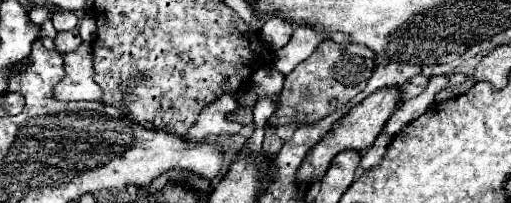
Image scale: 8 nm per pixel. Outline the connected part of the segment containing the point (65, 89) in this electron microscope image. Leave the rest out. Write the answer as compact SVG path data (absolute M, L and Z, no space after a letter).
M82 43L76 51L64 55L66 77L54 87L54 97L60 101L102 101L102 89L94 81L92 47Z

